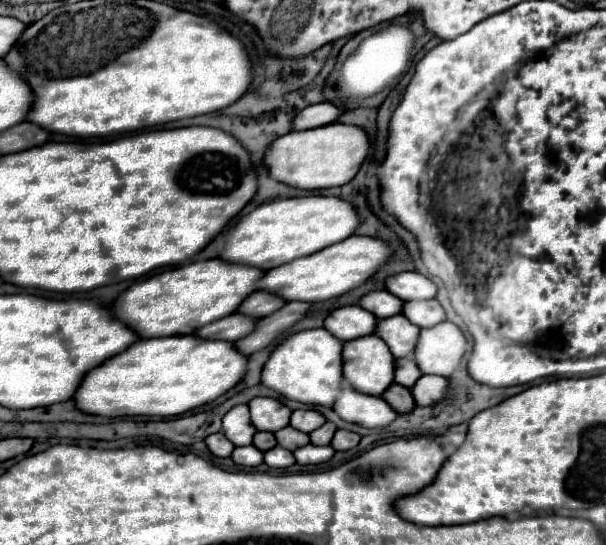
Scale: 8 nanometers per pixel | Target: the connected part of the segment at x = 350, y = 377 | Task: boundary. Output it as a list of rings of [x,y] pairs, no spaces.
[[[365,335],[343,343],[343,379],[357,391],[381,395],[393,383],[395,359],[377,335]]]

